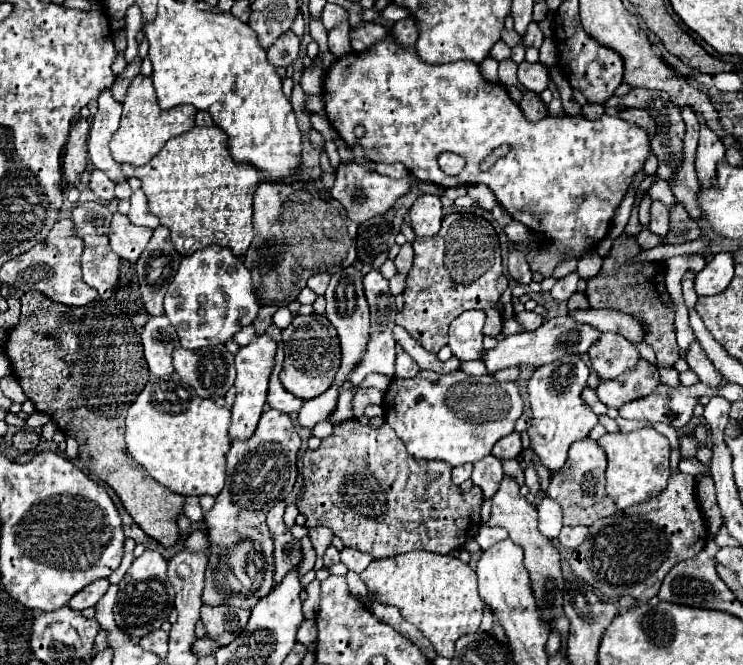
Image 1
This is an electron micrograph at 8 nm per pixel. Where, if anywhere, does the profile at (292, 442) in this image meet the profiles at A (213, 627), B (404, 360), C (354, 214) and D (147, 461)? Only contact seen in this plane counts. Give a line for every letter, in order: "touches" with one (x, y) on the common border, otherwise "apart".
A: touches (227, 604)
B: apart
C: apart
D: touches (225, 470)

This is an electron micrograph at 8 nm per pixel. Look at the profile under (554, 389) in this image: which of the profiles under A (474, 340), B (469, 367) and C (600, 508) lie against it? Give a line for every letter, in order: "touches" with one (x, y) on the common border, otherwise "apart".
A: apart
B: apart
C: touches (567, 453)

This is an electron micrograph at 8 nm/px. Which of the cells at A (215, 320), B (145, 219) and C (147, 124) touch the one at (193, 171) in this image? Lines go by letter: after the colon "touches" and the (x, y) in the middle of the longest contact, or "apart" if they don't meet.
A: touches (214, 244)
B: touches (148, 207)
C: touches (164, 145)

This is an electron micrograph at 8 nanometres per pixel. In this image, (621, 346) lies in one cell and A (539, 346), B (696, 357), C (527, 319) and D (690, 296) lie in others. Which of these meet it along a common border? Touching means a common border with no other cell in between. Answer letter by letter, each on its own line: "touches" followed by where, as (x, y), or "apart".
A: touches (595, 342)
B: apart
C: apart
D: apart

